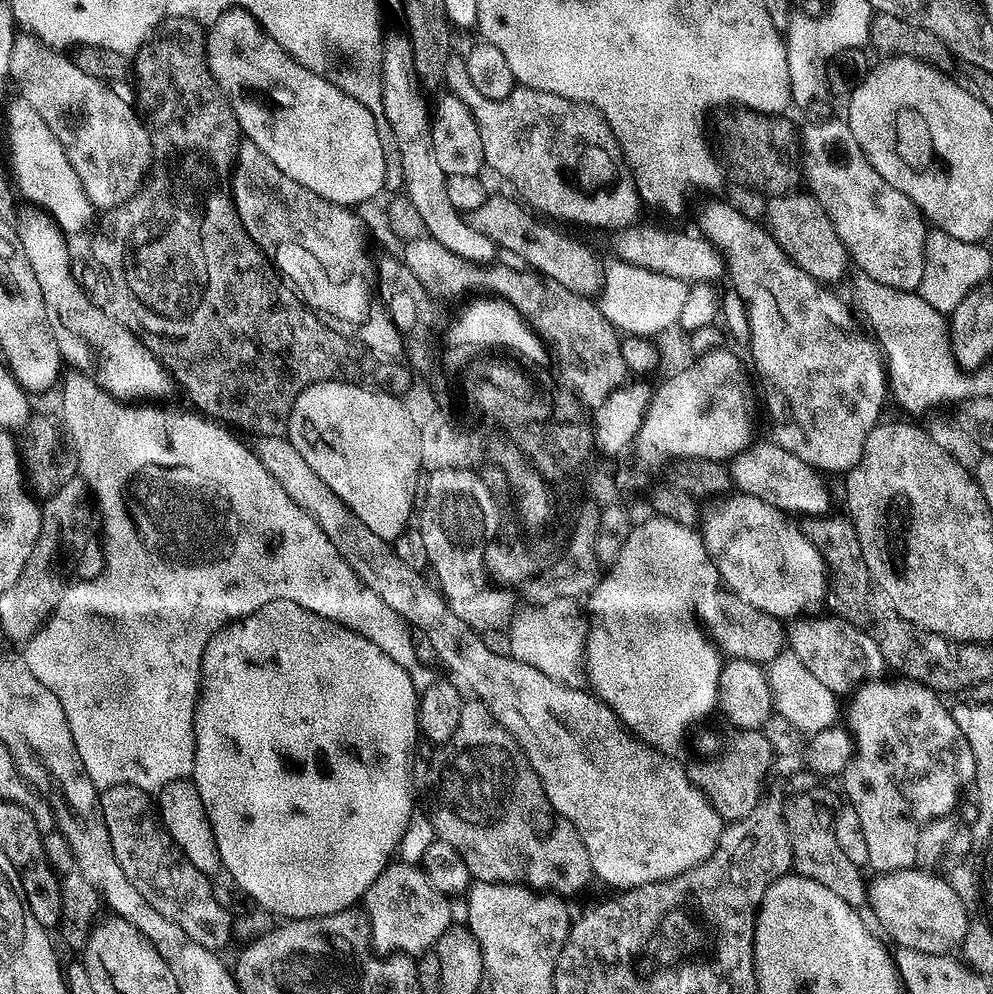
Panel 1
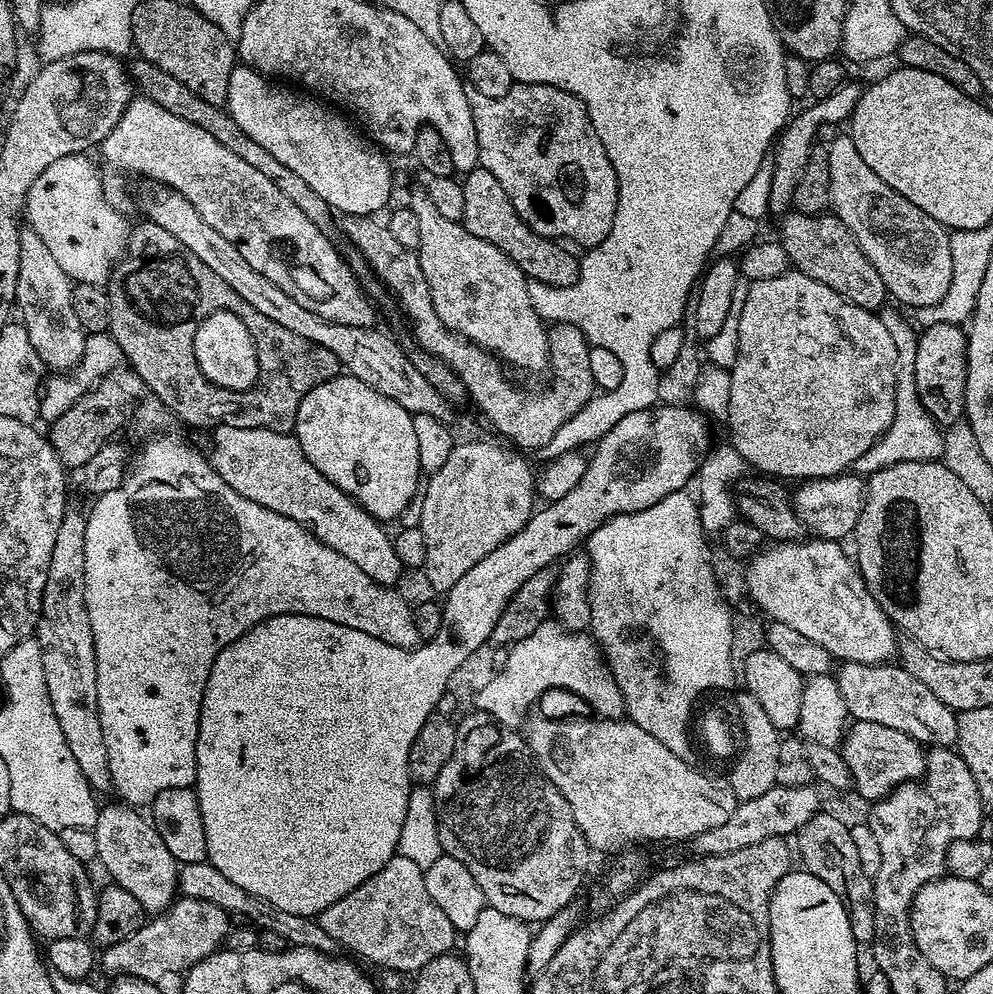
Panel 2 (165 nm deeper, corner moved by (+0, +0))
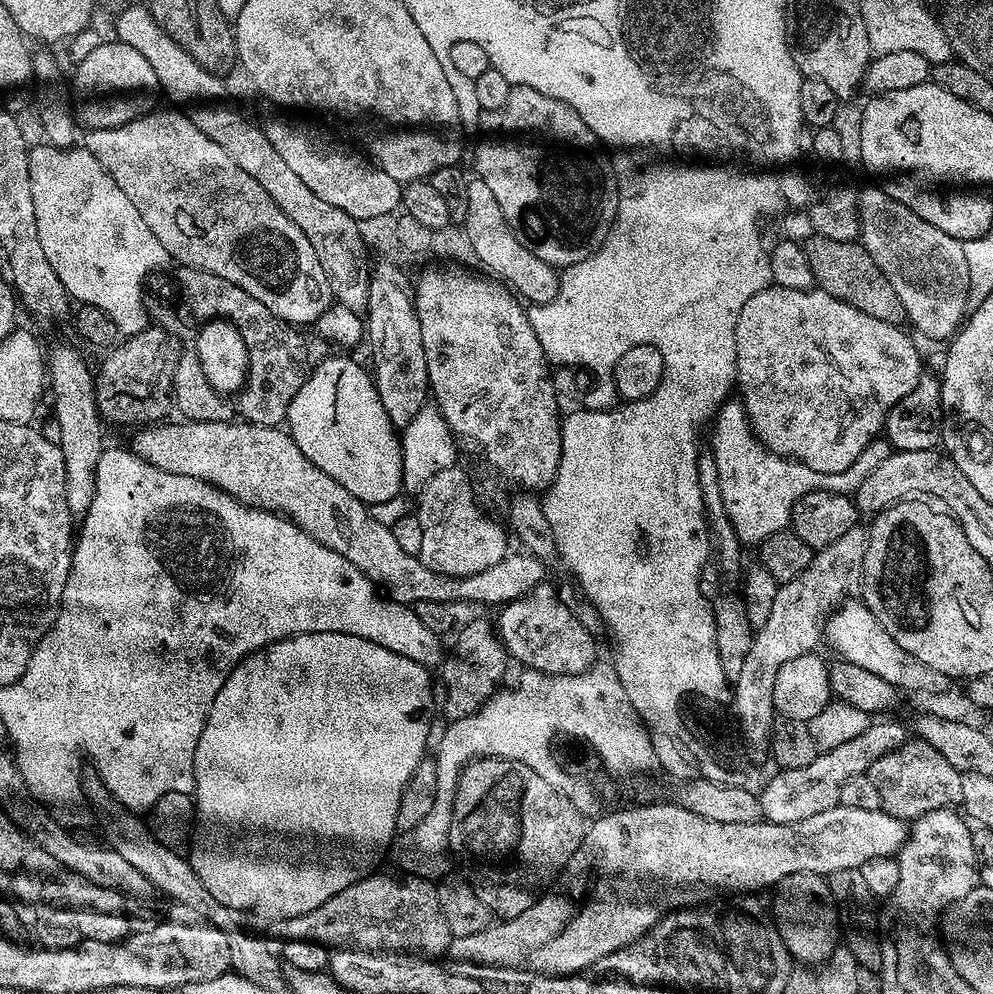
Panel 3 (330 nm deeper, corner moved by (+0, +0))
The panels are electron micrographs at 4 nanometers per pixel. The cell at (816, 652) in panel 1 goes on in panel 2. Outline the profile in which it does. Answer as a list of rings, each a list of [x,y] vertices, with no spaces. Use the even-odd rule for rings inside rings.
[[[844,662],[835,669],[834,675],[853,721],[878,722],[882,726],[890,726],[890,730],[902,730],[924,746],[952,748],[957,743],[956,713],[938,702],[938,697],[927,686],[922,686],[918,678],[910,678],[910,674],[895,663]]]

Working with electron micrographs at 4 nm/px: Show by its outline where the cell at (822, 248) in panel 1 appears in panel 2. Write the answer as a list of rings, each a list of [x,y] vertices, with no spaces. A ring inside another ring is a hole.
[[[792,210],[783,219],[785,220],[780,224],[778,239],[786,250],[789,265],[795,271],[814,278],[814,282],[822,282],[822,286],[830,286],[830,290],[834,290],[842,298],[846,298],[854,306],[864,308],[867,312],[879,313],[885,307],[885,305],[883,306],[884,300],[889,299],[889,294],[882,282],[882,274],[878,274],[878,270],[874,270],[870,258],[866,258],[866,254],[862,254],[856,237],[835,214],[815,216]]]

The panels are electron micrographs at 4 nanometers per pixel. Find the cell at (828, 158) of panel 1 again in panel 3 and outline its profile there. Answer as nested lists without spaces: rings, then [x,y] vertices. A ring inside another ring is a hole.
[[[863,188],[858,192],[860,198],[860,235],[859,243],[878,262],[878,270],[886,274],[890,286],[902,298],[904,315],[907,323],[915,331],[926,334],[933,342],[947,341],[956,335],[961,324],[966,319],[970,308],[968,291],[970,290],[970,266],[966,266],[966,250],[963,243],[954,239],[946,230],[938,230],[938,226],[930,226],[926,218],[918,218],[914,210],[910,210],[902,202],[881,188]]]

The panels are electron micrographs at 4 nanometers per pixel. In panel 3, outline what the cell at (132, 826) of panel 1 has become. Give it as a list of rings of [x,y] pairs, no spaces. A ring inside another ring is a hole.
[[[380,875],[365,876],[354,882],[354,886],[346,886],[342,894],[334,894],[334,898],[310,910],[310,914],[271,921],[270,928],[277,941],[309,940],[327,944],[332,950],[352,948],[355,952],[395,954],[400,958],[443,957],[454,937],[438,902],[437,885],[421,876]]]

